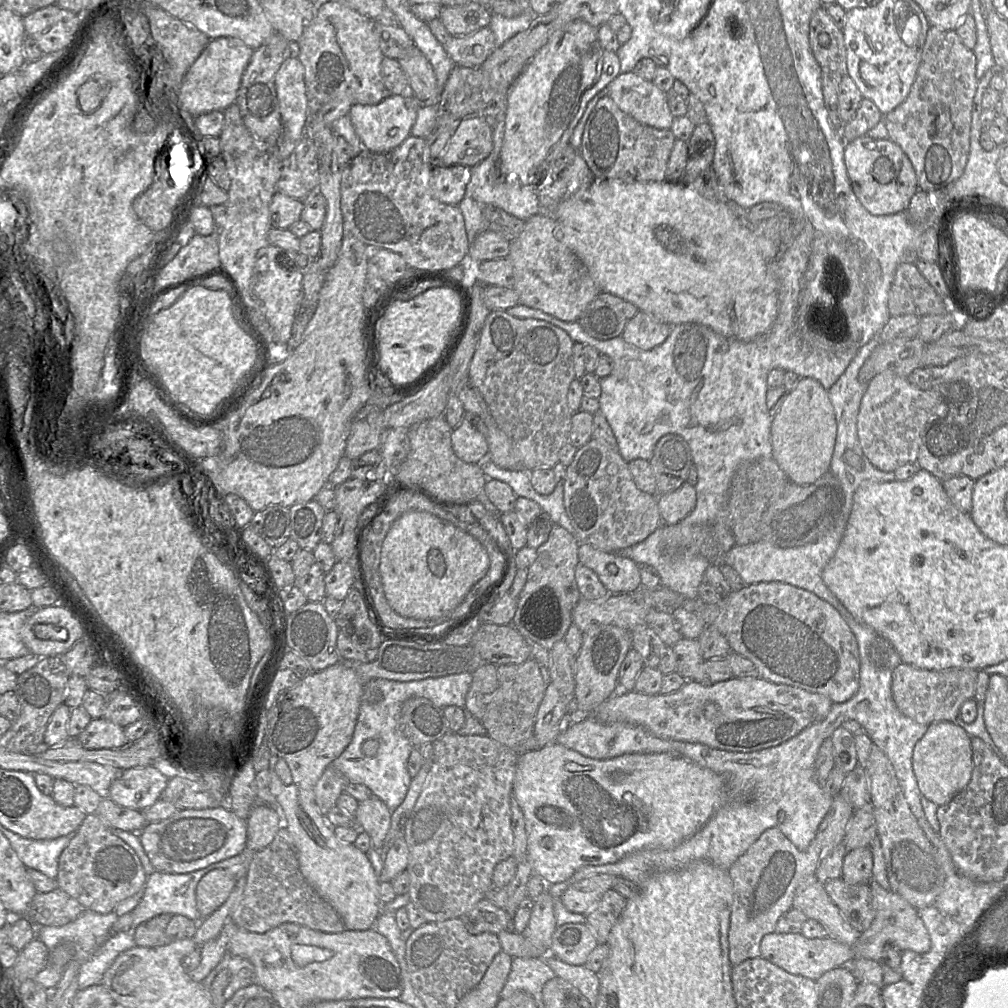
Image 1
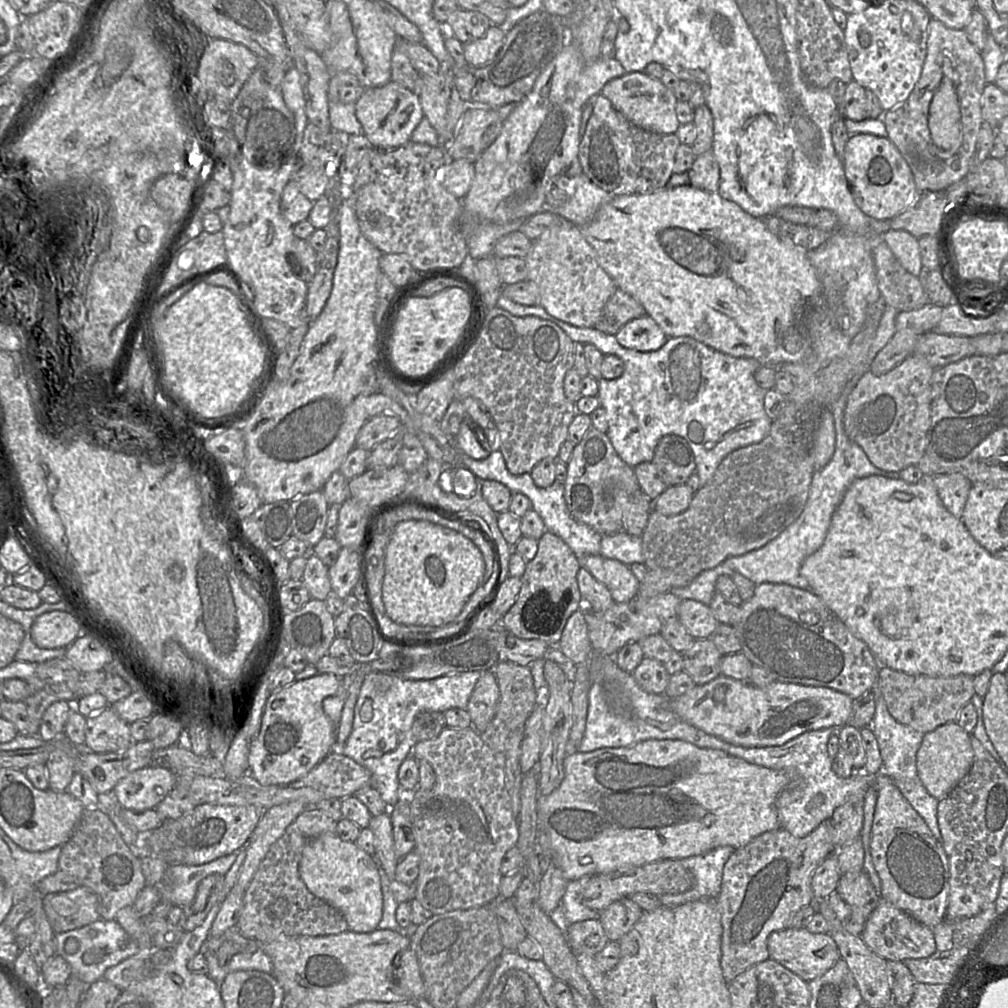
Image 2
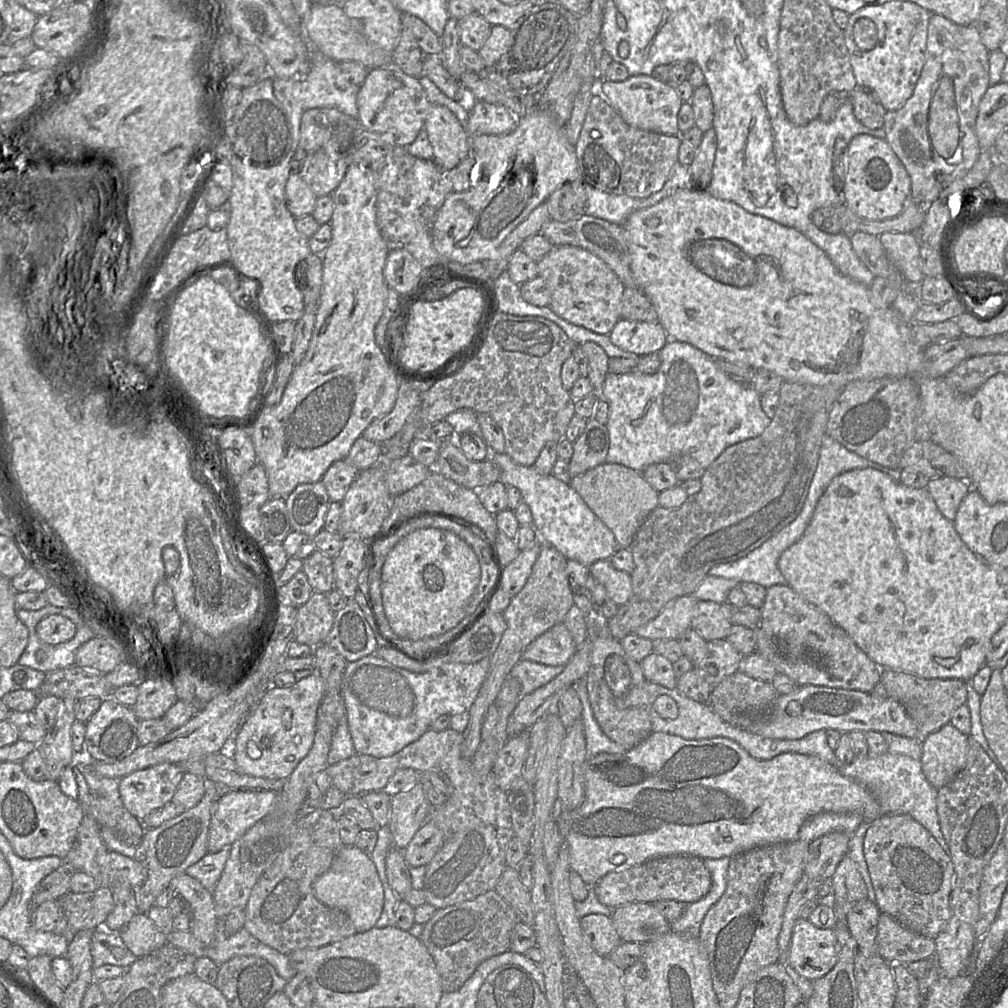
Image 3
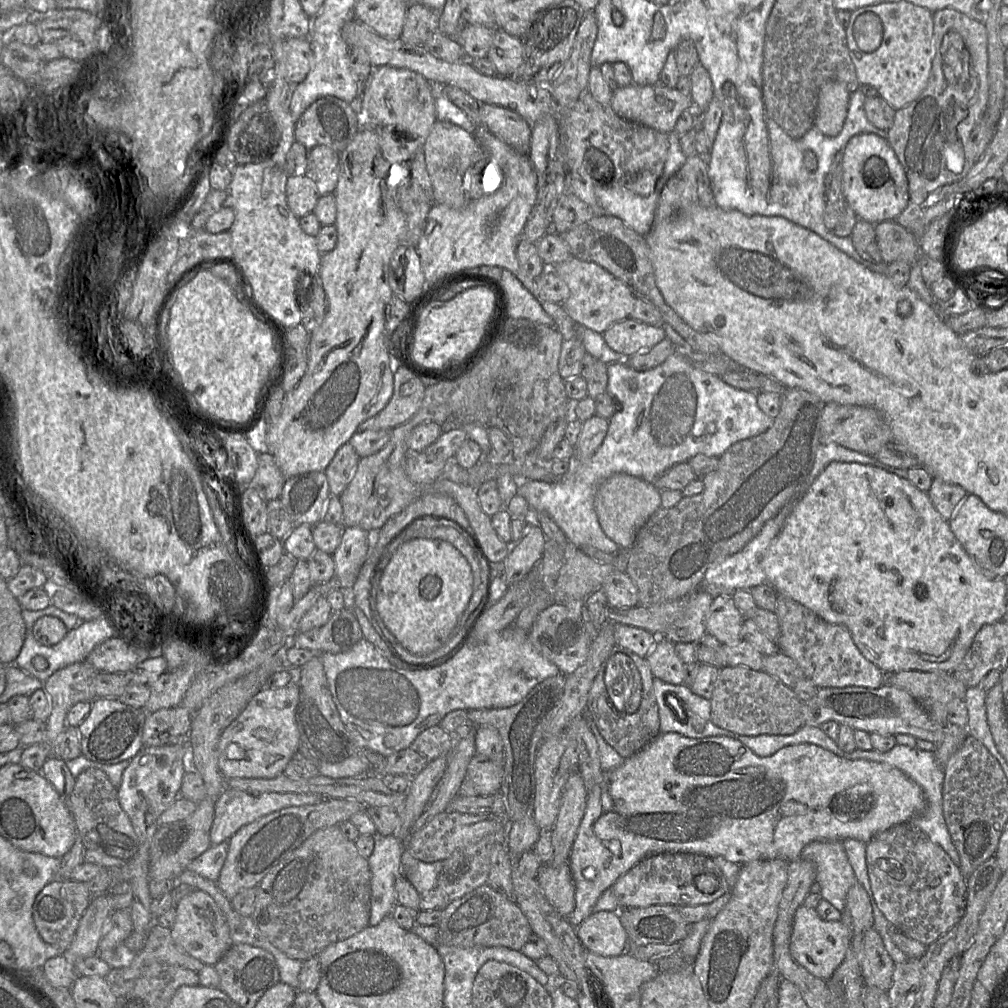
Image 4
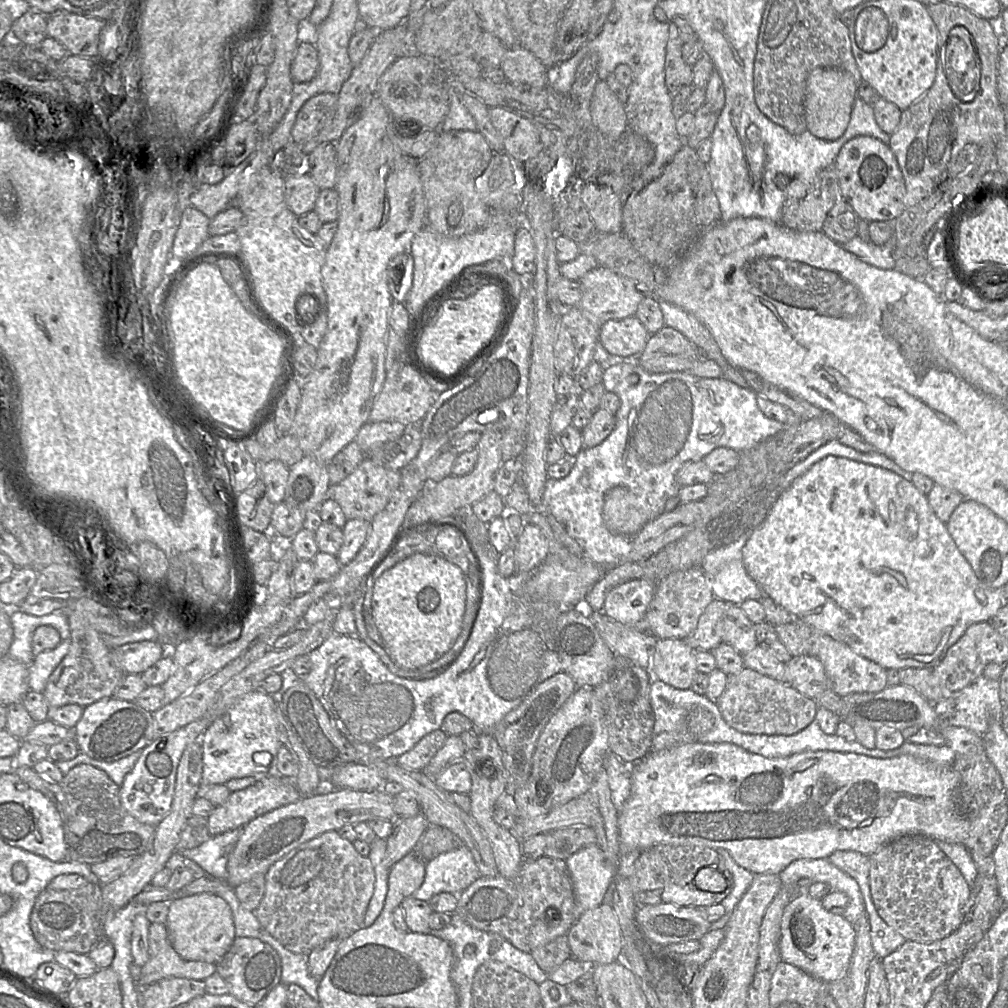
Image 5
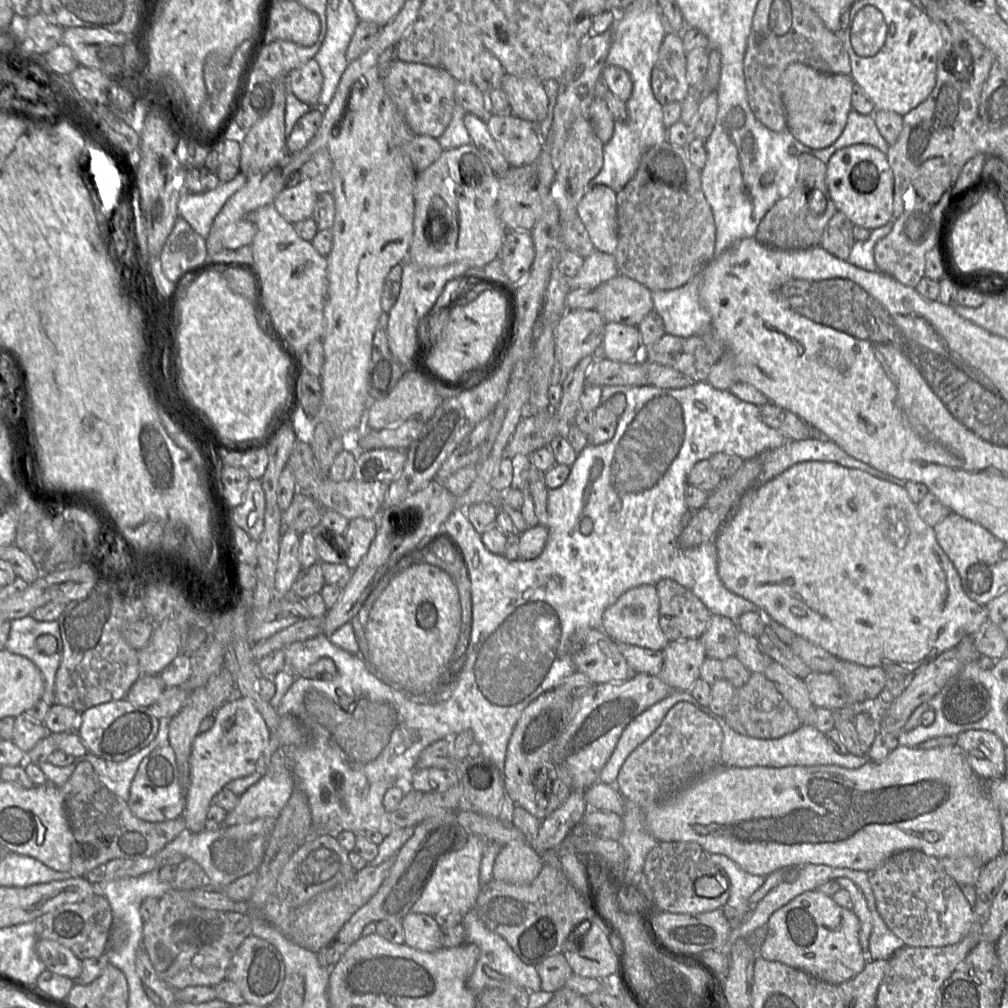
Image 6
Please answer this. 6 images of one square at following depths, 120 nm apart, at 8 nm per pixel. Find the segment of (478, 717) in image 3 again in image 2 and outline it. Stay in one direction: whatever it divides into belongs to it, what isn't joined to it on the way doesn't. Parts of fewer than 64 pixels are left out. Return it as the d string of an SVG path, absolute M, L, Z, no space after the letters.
M545 531L538 540L535 557L527 562L526 570L521 577L522 585L517 600L502 617L502 627L518 638L539 639L550 646L558 647L567 620L576 610L583 608L577 583L577 573L580 566L581 560L561 538L550 531Z

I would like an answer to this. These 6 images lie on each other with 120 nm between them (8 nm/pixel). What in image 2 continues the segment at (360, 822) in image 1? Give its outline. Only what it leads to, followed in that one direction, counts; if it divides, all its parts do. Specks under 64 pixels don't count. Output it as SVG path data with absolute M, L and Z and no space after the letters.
M389 813L372 816L368 829L374 834L375 855L387 877L394 880L399 860L394 851L393 827Z

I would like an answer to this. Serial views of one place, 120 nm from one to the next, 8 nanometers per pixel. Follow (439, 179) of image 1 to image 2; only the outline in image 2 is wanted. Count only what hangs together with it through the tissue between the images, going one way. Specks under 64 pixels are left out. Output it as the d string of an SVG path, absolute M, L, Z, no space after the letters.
M449 159L441 171L444 187L462 200L469 191L474 178L474 160Z

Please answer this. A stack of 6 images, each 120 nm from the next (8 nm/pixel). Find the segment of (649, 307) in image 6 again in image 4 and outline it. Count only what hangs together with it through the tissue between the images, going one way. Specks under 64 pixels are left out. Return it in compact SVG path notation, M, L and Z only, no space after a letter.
M570 257L550 269L569 288L569 296L561 305L578 326L603 334L612 324L630 318L635 295L624 282L598 264Z

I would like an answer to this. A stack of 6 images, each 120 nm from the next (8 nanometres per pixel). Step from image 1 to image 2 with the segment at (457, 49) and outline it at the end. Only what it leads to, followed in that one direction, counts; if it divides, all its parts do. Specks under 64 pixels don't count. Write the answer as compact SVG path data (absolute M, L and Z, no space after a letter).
M491 24L481 38L462 43L467 64L481 67L492 62L504 43L505 34L500 26Z

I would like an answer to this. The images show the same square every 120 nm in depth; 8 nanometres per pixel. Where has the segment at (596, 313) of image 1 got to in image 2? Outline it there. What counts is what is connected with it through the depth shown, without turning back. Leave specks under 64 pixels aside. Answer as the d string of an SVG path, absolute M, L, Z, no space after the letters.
M617 289L606 302L594 328L615 335L627 322L644 315L644 307L634 297Z

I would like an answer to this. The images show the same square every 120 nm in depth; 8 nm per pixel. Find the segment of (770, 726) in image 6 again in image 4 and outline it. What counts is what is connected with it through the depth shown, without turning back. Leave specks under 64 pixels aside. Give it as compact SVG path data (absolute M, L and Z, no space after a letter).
M743 666L720 669L710 703L712 722L740 735L791 735L805 725L804 702L790 687L763 671Z

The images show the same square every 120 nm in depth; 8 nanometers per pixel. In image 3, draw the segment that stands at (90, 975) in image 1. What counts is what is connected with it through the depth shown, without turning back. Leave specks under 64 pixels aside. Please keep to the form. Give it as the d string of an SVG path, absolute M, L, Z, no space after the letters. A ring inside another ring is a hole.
M104 926L93 930L91 955L93 968L108 964L128 969L138 959L125 945L119 931L106 929ZM115 947L123 950L122 959L117 959L113 955L112 948Z

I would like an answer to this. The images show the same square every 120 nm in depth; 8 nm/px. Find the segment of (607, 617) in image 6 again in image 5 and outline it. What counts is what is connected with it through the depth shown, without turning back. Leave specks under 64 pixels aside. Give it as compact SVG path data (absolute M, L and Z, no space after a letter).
M639 578L613 588L606 596L602 612L626 626L642 628L642 621L655 594L656 583Z

